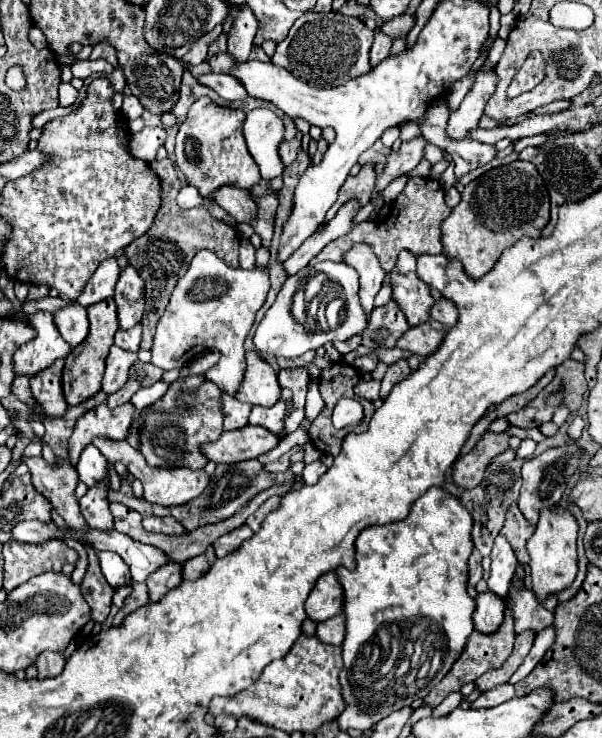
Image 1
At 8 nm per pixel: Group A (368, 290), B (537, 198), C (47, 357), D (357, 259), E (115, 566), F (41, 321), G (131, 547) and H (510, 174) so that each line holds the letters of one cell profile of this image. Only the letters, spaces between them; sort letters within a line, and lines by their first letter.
A D
B H
C F
E
G

